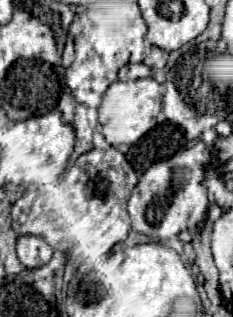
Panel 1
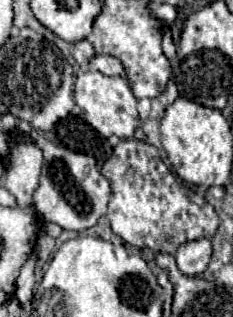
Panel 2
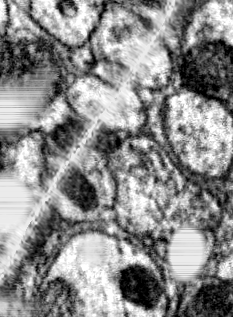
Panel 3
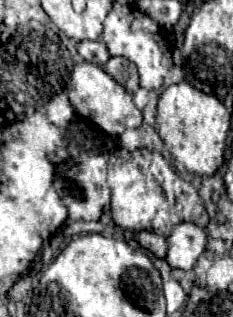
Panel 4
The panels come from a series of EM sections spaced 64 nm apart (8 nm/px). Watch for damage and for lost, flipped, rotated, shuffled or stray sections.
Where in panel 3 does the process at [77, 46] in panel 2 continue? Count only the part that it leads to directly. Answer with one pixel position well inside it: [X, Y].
[81, 59]

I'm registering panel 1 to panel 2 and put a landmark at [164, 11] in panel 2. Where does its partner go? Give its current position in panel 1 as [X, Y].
[72, 18]

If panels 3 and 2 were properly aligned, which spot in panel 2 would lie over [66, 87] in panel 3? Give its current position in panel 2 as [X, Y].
[70, 82]

